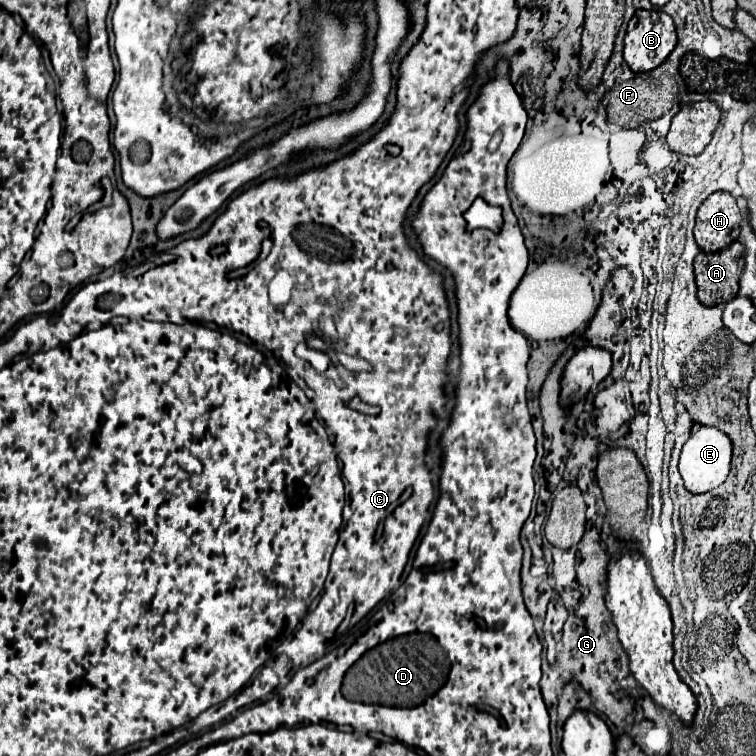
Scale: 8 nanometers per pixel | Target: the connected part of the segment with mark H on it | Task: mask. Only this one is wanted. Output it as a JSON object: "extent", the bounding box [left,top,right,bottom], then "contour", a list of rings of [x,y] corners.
{"extent":[694,192,740,252],"contour":[[[730,192],[710,194],[696,214],[694,238],[706,252],[716,252],[740,236],[740,210]]]}

